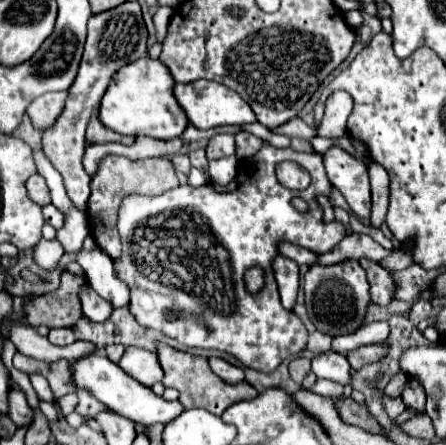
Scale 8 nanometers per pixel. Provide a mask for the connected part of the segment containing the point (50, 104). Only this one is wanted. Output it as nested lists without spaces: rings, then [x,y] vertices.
[[[44,93],[28,105],[26,115],[30,117],[32,127],[36,127],[36,131],[46,131],[56,123],[64,109],[66,95],[68,93]]]

